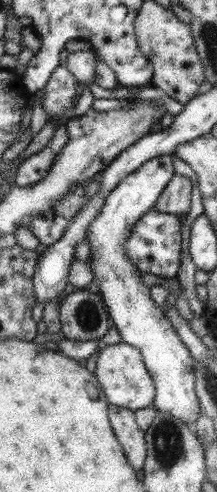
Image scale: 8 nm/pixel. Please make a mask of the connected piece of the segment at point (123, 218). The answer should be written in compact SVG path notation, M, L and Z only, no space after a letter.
M171 155L159 156L136 168L117 187L109 192L102 210L89 222L84 239L90 248L87 263L93 275L93 288L105 300L112 317L113 326L117 330L120 341L140 349L144 367L148 369L155 385L155 398L151 402L156 412L170 414L186 426L199 418L200 401L196 395L196 368L188 348L181 342L173 324L169 322L163 310L155 306L150 298L150 290L143 284L141 273L128 257L122 247L128 240L135 223L153 209L161 192L168 187L175 175Z

